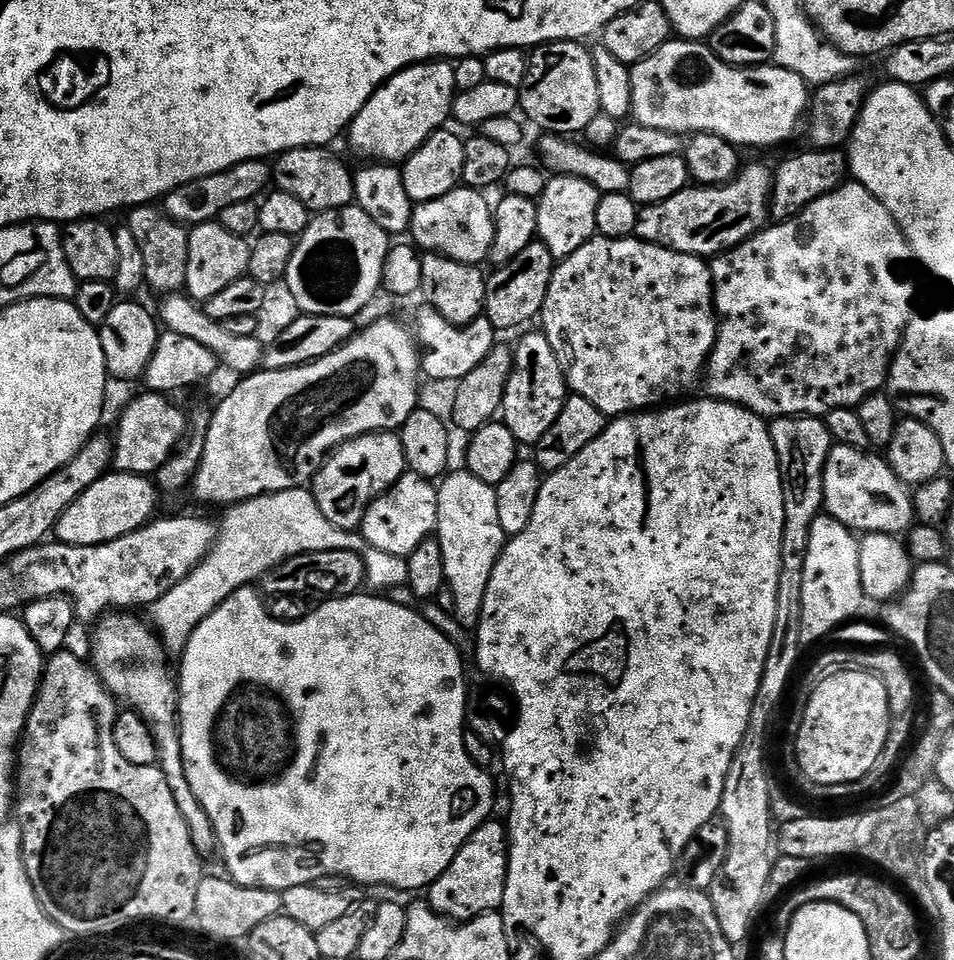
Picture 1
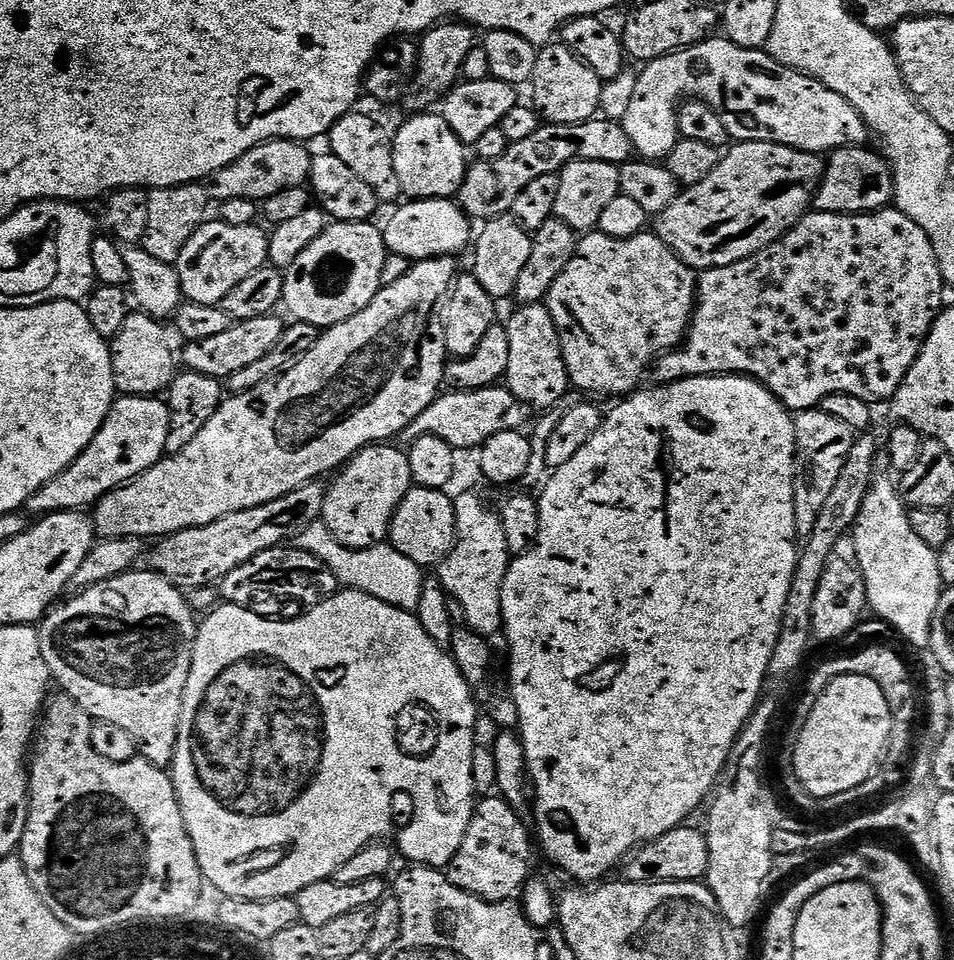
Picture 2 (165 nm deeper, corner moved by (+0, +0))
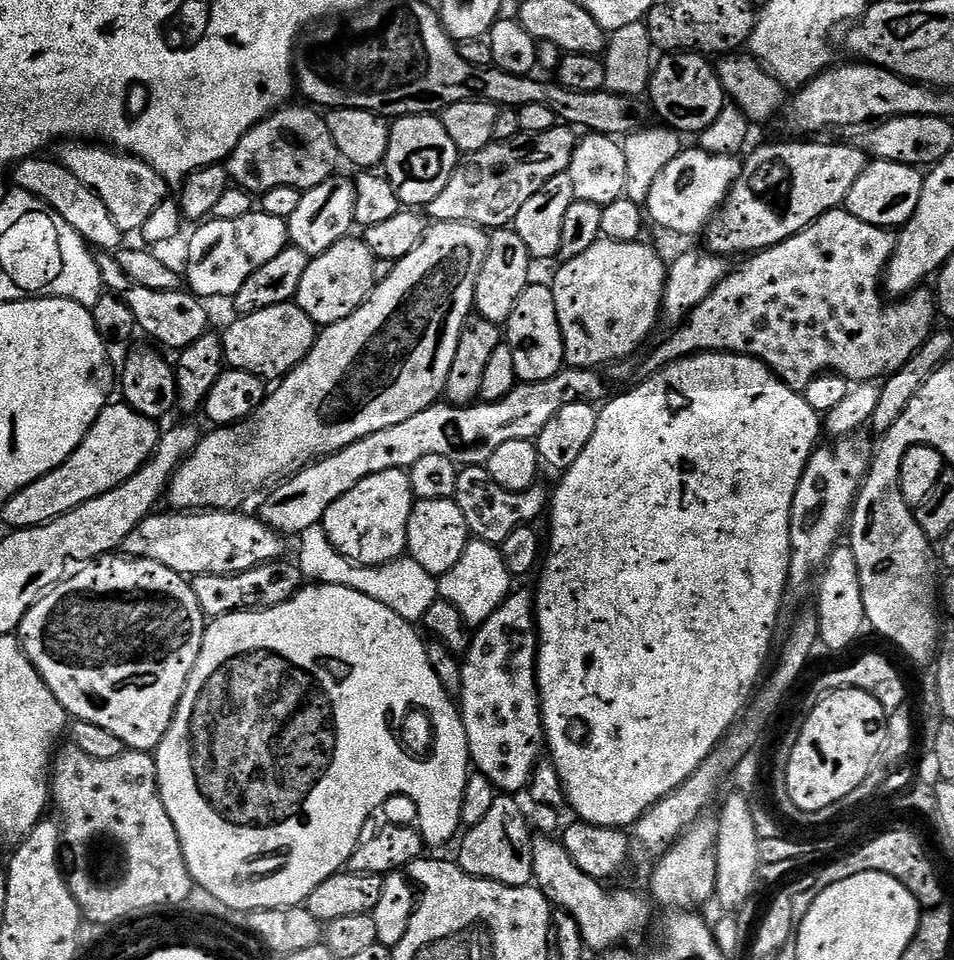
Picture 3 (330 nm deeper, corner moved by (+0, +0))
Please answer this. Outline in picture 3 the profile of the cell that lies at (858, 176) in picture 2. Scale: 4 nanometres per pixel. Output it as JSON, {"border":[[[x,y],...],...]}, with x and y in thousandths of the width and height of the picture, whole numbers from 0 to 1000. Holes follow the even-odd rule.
{"border":[[[915,166],[904,177],[904,181],[899,181],[895,194],[891,194],[884,216],[895,223],[895,227],[904,227],[904,231],[912,231],[921,238],[942,240],[956,228],[958,219],[962,219],[962,206],[966,206],[968,193],[969,183],[963,174]]]}

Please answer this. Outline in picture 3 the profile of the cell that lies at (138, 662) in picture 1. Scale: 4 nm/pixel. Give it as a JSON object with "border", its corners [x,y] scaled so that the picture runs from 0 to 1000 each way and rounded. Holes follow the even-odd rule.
{"border":[[[106,581],[53,613],[25,642],[19,666],[52,715],[57,727],[80,750],[99,752],[128,769],[131,780],[162,784],[178,760],[199,698],[212,677],[216,643],[194,601],[156,583]]]}

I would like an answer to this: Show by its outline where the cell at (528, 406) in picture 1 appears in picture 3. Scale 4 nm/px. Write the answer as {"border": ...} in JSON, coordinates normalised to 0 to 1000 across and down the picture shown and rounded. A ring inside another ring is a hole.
{"border":[[[555,295],[551,302],[539,315],[539,323],[530,339],[530,357],[539,369],[539,385],[542,397],[572,398],[572,394],[581,394],[591,378],[591,357],[589,344],[585,340],[585,323],[581,319],[581,306],[573,295]]]}

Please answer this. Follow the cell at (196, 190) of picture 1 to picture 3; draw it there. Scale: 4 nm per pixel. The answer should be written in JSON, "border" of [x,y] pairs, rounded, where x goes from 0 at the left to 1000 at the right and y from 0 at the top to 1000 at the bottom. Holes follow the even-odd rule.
{"border":[[[299,110],[284,118],[280,125],[267,129],[249,148],[237,168],[239,182],[246,195],[265,202],[287,198],[287,194],[322,198],[342,190],[353,178],[354,159],[343,124],[330,111],[306,111]]]}

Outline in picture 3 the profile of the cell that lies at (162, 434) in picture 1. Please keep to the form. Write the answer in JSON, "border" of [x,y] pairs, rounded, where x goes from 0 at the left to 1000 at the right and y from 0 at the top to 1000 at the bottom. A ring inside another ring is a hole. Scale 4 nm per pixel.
{"border":[[[114,419],[99,440],[96,447],[90,452],[90,456],[82,465],[82,469],[78,469],[78,473],[73,473],[73,477],[69,477],[67,483],[62,483],[52,494],[40,498],[35,504],[28,504],[22,513],[15,515],[2,526],[4,542],[9,546],[7,549],[20,552],[50,546],[55,542],[60,542],[62,538],[68,538],[73,531],[119,510],[124,505],[131,504],[159,476],[159,470],[168,459],[168,452],[169,447],[166,445],[165,439],[143,429],[132,420]]]}

